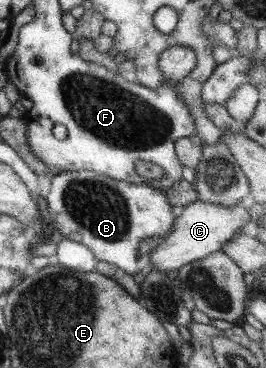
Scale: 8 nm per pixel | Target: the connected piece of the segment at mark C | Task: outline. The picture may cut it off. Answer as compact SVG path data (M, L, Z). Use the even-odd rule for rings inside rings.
M199 200L190 202L178 209L174 226L162 239L163 244L156 246L149 253L153 270L167 274L193 260L201 260L213 252L221 251L223 244L227 244L236 234L250 228L248 209L241 203L226 207Z

